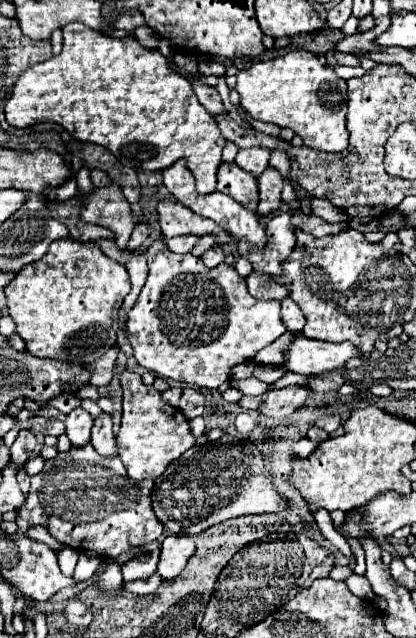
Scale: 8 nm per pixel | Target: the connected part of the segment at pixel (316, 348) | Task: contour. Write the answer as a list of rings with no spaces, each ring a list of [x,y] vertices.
[[[296,337],[296,341],[286,351],[286,367],[292,373],[302,375],[322,375],[344,367],[348,359],[360,357],[362,353],[348,341],[328,343],[314,341],[308,337]]]

